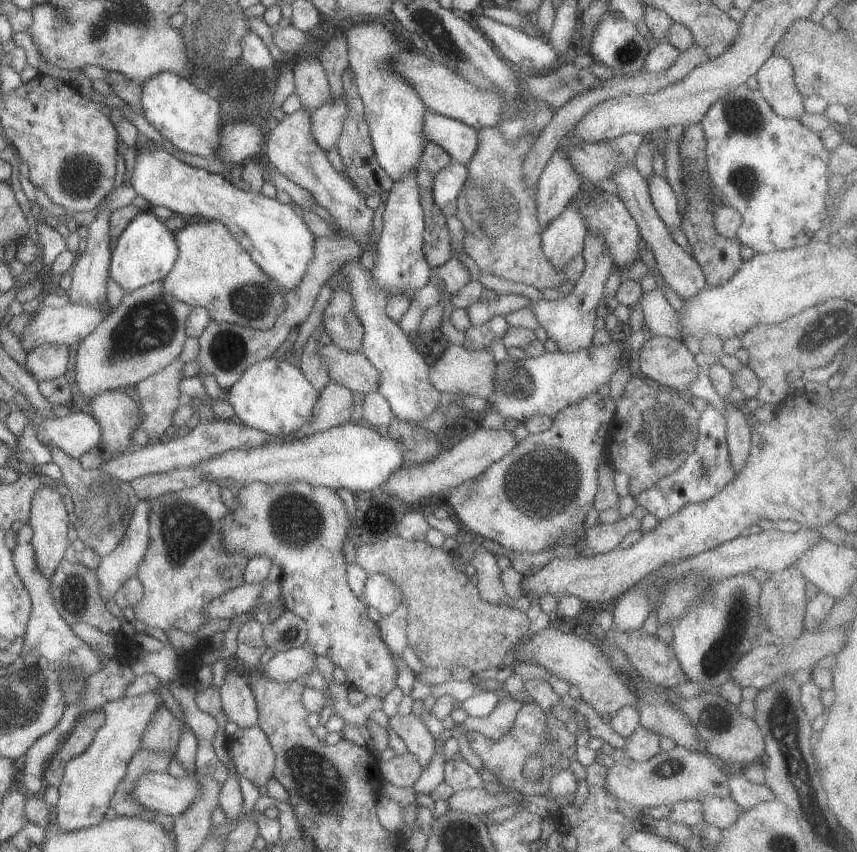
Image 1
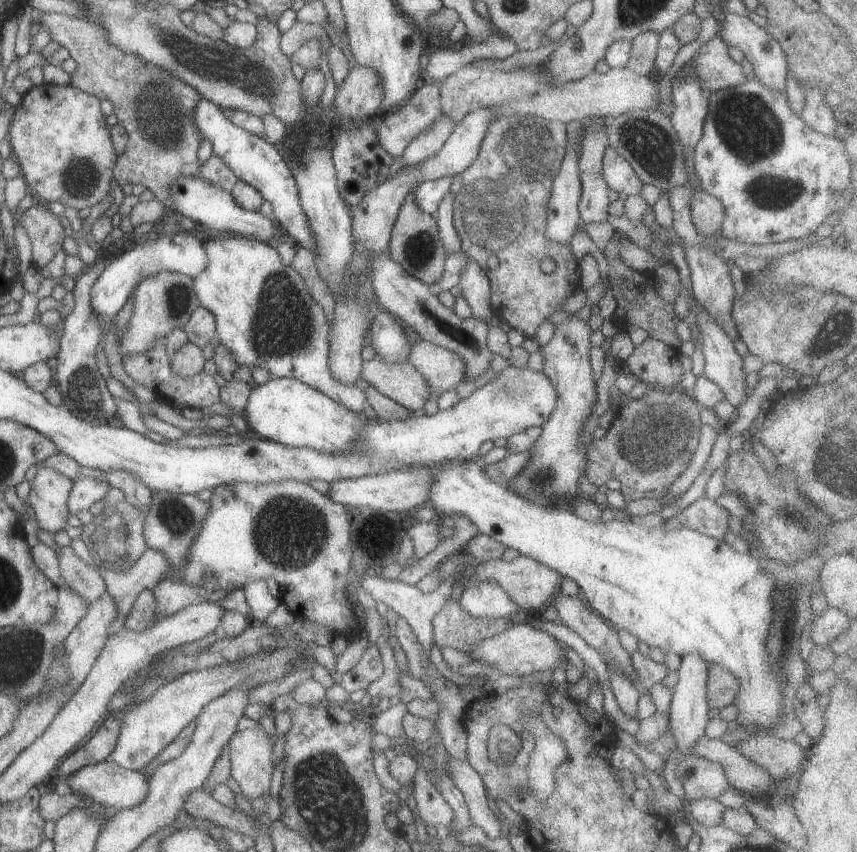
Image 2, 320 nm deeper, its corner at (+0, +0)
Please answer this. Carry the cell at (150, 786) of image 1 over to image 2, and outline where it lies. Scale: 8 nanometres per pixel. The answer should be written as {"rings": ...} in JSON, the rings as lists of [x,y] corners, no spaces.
{"rings":[[[106,760],[79,768],[72,775],[66,776],[65,782],[76,795],[115,810],[138,805],[144,799],[147,789],[146,778],[140,771],[130,771]]]}

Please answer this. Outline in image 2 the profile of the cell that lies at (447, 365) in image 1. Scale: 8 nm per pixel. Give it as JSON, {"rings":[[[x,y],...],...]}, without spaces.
{"rings":[[[427,341],[413,342],[406,361],[429,385],[430,395],[420,410],[425,415],[437,412],[439,395],[457,386],[464,378],[464,362],[460,356]]]}

